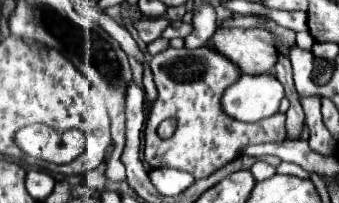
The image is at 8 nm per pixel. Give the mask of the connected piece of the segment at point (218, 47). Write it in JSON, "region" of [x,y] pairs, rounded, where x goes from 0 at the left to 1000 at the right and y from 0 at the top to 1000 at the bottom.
{"region":[[[643,138],[608,236],[667,276],[714,365],[791,365],[814,315],[820,207],[773,138]]]}

